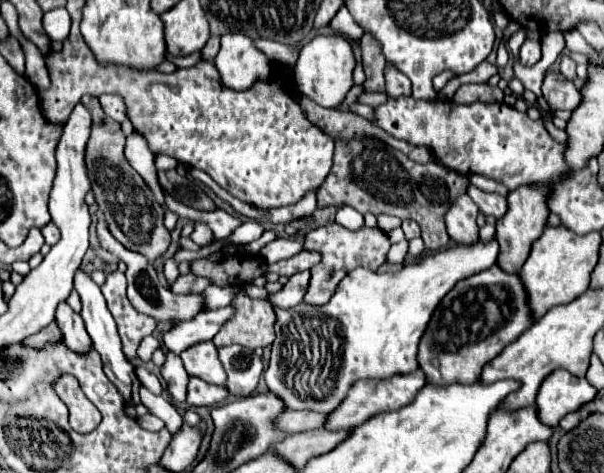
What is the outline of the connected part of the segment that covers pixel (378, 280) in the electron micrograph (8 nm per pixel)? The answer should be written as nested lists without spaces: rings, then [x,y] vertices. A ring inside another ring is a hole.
[[[479,239],[473,245],[455,245],[445,251],[427,253],[419,261],[409,263],[395,273],[375,273],[363,267],[353,269],[339,283],[333,295],[335,301],[321,307],[321,317],[337,320],[343,345],[337,347],[335,353],[327,355],[327,365],[325,361],[319,361],[315,367],[313,357],[307,355],[297,355],[293,363],[293,353],[283,353],[283,349],[277,351],[277,343],[289,345],[287,327],[293,315],[277,315],[277,339],[273,343],[269,369],[265,371],[267,389],[279,395],[285,401],[287,409],[331,413],[339,407],[349,387],[357,379],[387,379],[397,373],[415,371],[417,345],[439,301],[457,285],[457,281],[493,267],[497,263],[497,255],[497,239],[491,239],[487,243]]]

